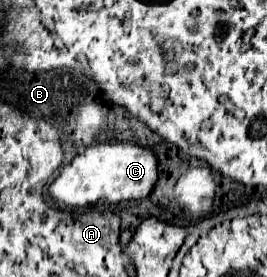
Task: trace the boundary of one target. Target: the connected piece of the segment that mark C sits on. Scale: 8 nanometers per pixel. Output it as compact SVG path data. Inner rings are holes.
M100 143L88 147L66 165L50 185L52 199L62 207L84 207L96 201L120 203L128 199L144 199L152 193L158 181L158 157L152 149L132 143Z

